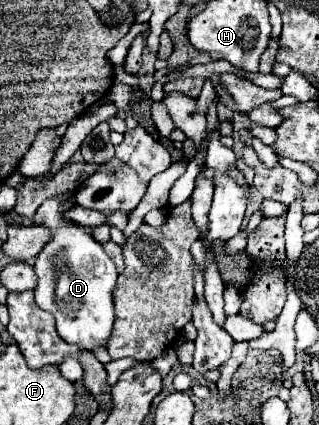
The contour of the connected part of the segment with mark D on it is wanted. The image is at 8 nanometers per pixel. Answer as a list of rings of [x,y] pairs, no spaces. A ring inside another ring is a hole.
[[[71,194],[45,200],[33,216],[35,226],[47,226],[53,232],[53,240],[41,250],[35,260],[35,272],[39,284],[35,288],[35,302],[41,310],[51,312],[57,320],[57,332],[65,342],[79,344],[79,348],[93,352],[99,346],[107,346],[113,330],[113,286],[117,282],[117,270],[113,260],[103,252],[103,246],[85,232],[83,226],[61,220],[65,208],[75,206]]]

